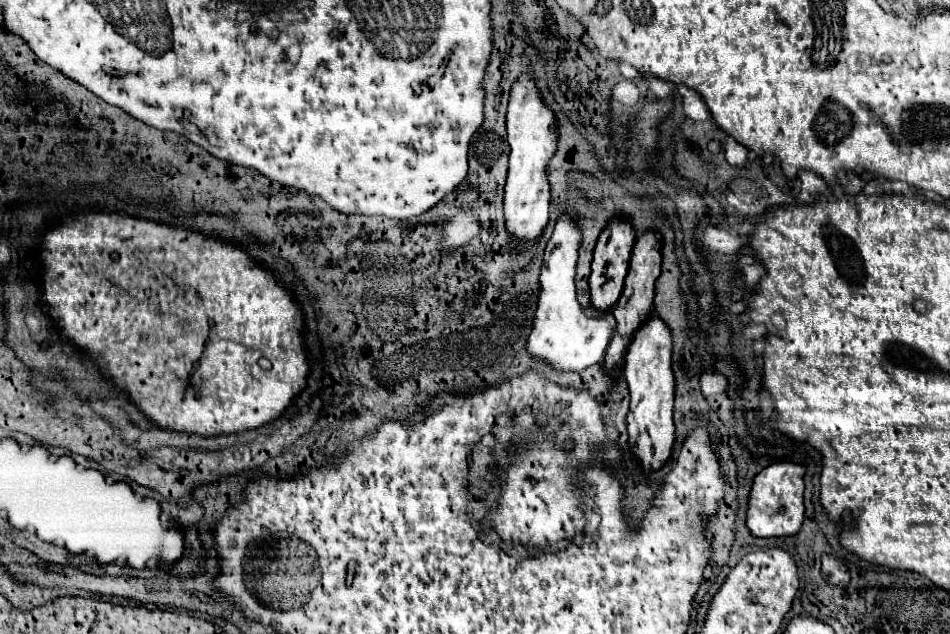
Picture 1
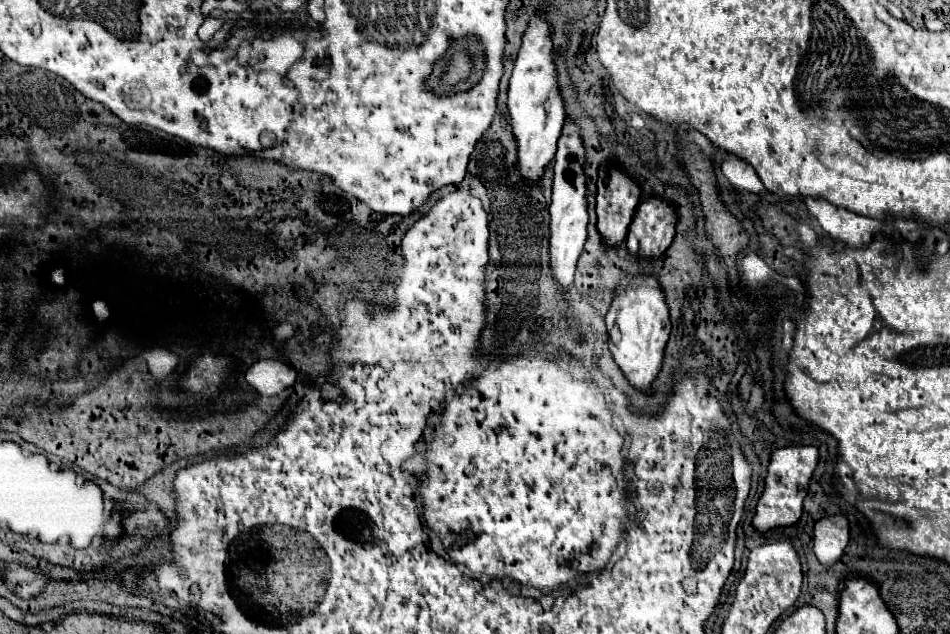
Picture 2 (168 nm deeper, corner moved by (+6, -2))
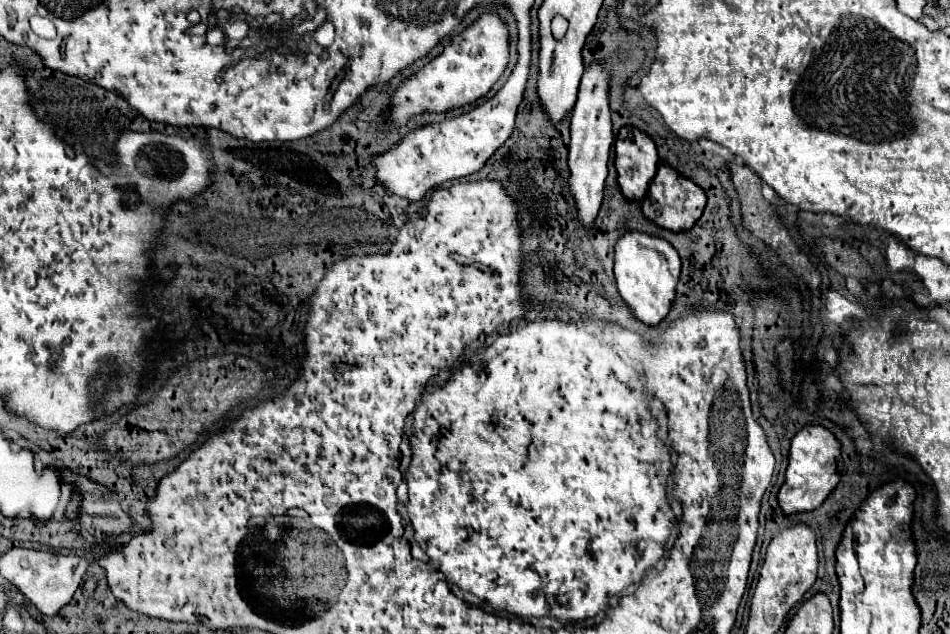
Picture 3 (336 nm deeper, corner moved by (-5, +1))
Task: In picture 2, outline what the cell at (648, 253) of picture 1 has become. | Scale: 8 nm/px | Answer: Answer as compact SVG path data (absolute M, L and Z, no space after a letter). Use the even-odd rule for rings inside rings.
M644 198L626 236L628 252L638 258L660 258L676 234L676 212L660 198Z

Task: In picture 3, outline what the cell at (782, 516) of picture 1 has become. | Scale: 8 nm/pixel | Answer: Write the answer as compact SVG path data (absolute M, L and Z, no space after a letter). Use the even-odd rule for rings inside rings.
M809 425L793 437L789 449L789 465L785 473L785 483L779 493L779 505L789 515L795 511L813 511L817 509L837 487L839 473L837 473L837 459L841 457L841 445L835 435L821 427Z

